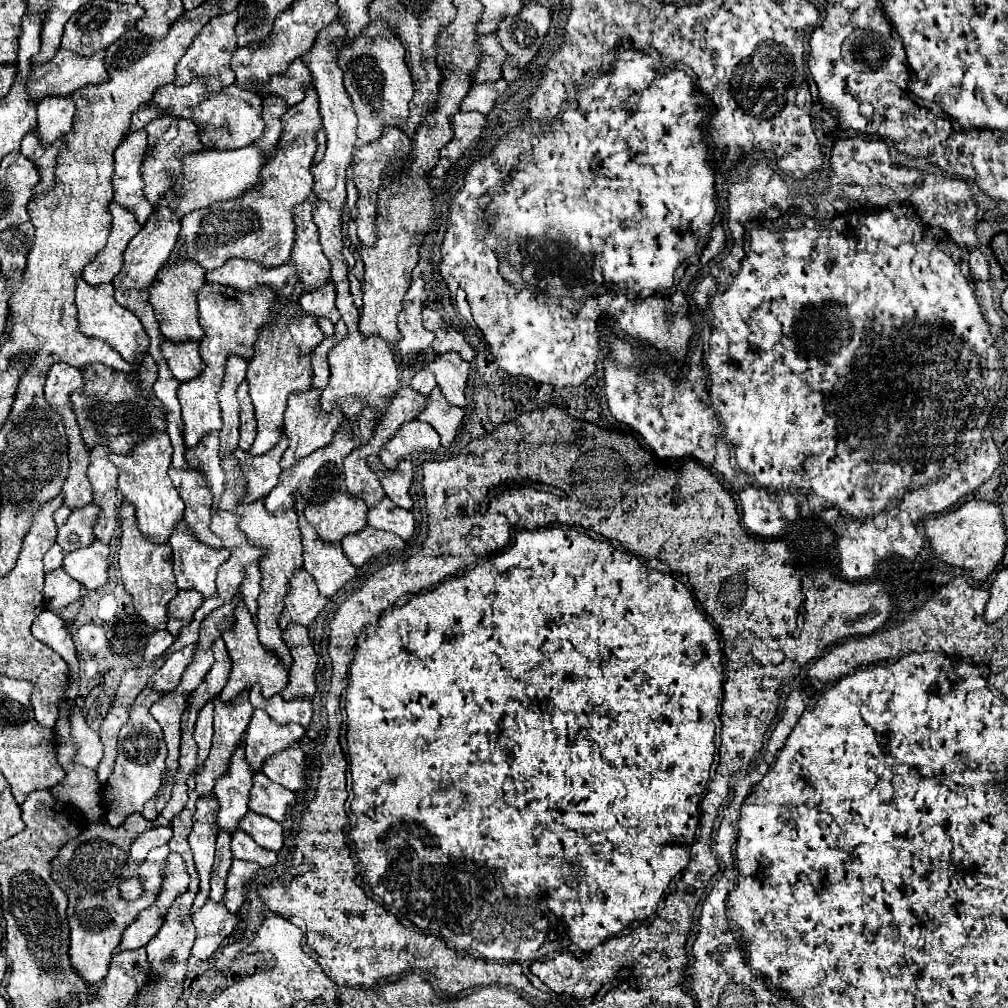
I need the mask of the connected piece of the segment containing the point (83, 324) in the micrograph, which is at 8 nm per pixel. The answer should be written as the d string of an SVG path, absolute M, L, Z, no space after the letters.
M77 278L75 304L79 310L79 330L83 330L83 334L109 342L129 364L137 364L145 358L145 354L149 350L149 336L145 334L139 318L115 302L111 284L91 288L85 280Z

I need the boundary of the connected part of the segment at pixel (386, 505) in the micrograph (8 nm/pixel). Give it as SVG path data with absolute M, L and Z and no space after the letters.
M383 498L379 504L375 504L373 508L367 510L367 522L373 528L389 530L389 532L401 536L403 540L409 540L413 536L413 528L415 528L413 514L409 510L395 506L387 498Z

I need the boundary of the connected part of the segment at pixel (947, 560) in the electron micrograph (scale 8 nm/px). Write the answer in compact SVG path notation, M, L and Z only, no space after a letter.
M971 500L961 504L957 510L951 510L931 520L923 520L923 530L929 538L935 560L947 566L965 568L969 576L979 582L985 582L989 578L1005 552L1007 538L1001 522L1001 510L999 506L985 500Z

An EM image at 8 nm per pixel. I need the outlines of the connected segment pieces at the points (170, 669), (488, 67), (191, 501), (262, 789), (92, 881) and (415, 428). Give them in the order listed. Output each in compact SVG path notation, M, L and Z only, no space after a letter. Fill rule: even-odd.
M191 644L191 648L181 648L179 652L173 652L165 660L165 664L147 680L147 688L153 688L157 692L169 692L171 688L175 688L181 680L183 670L191 662L193 650L195 650L195 644Z
M495 34L479 36L479 66L475 72L471 72L473 82L495 82L501 78L501 66L505 60L505 52L499 46L499 40Z
M169 468L169 476L175 484L175 488L179 490L181 498L185 500L185 522L187 526L195 532L195 536L213 546L213 548L221 548L221 538L215 536L209 528L211 524L211 504L213 504L213 492L207 486L207 478L203 476L203 472L199 472L197 468L183 468L183 470L175 470Z
M263 772L253 774L253 786L249 790L249 810L269 816L277 822L285 820L287 808L295 802L295 794L263 776Z
M141 814L127 816L125 822L117 828L107 822L93 822L83 828L79 836L71 838L51 862L51 876L69 898L69 960L89 988L95 988L107 976L113 950L119 946L123 930L131 922L135 922L141 910L149 908L157 900L161 888L161 870L167 860L169 848L153 848L147 860L139 866L129 856L129 846L133 844L133 840L151 828L153 824L147 822ZM135 876L141 880L143 894L137 902L127 902L119 896L117 884L119 880Z
M411 420L411 422L405 422L395 432L395 436L381 448L379 460L389 470L393 470L399 458L405 458L413 450L425 450L425 448L431 448L431 450L439 448L439 434L435 432L433 426L419 420Z

